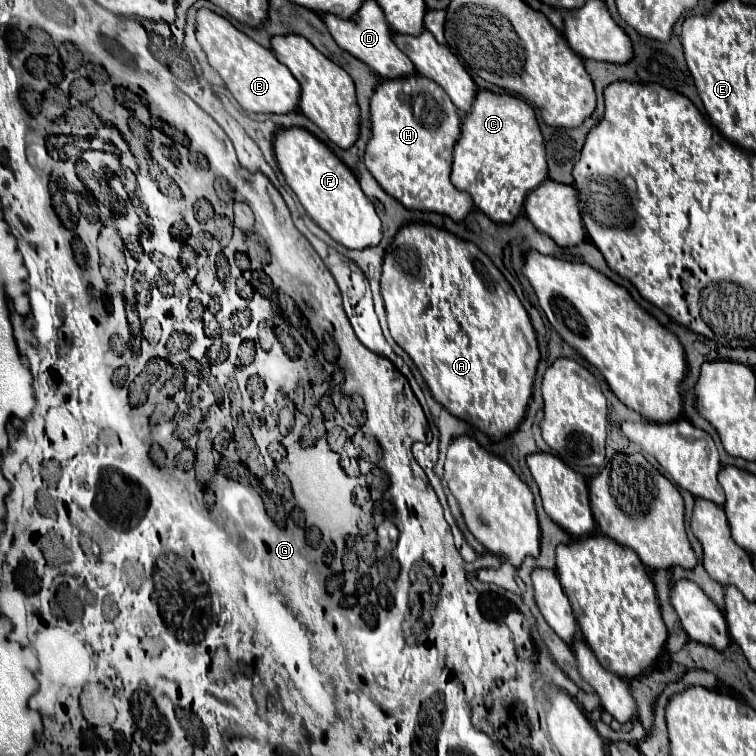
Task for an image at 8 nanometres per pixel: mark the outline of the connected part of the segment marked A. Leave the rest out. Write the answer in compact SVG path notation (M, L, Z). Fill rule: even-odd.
M417 222L417 224L407 224L403 226L397 236L393 238L393 242L387 246L385 252L385 262L383 262L383 274L381 274L381 294L385 300L385 310L387 310L387 322L389 322L389 332L393 336L393 340L411 356L411 360L415 362L415 366L419 368L419 372L423 374L433 398L445 408L449 410L453 416L473 424L475 428L479 428L481 432L485 432L491 440L501 440L505 434L511 434L517 430L519 422L525 416L527 404L531 400L531 392L533 392L533 378L535 378L535 368L539 362L539 348L537 348L537 338L535 338L535 330L533 324L529 320L529 314L525 312L523 304L519 302L515 290L509 286L509 282L505 280L505 276L495 268L495 264L473 244L473 252L469 250L469 244L461 238L457 238L455 234L435 228L431 224L425 222Z

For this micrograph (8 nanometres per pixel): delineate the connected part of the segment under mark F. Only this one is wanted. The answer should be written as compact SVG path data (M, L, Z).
M281 128L275 136L275 158L305 212L333 240L355 250L363 250L379 242L381 220L373 204L367 200L367 196L363 196L353 172L321 140L317 140L305 128Z

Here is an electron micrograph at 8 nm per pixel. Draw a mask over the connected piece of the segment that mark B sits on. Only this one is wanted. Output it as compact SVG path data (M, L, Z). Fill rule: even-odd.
M201 8L197 12L197 42L201 44L211 68L223 78L225 88L233 94L239 106L247 112L273 112L287 114L297 110L299 82L293 78L287 66L283 66L271 50L253 42L247 34L239 32L227 18L213 10Z

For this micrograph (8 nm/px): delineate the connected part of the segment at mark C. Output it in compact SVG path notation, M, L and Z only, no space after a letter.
M479 90L455 144L451 182L469 192L475 206L493 222L513 222L523 210L527 192L543 180L547 180L547 160L533 108L511 94Z

